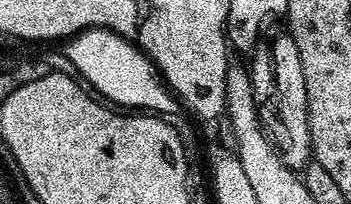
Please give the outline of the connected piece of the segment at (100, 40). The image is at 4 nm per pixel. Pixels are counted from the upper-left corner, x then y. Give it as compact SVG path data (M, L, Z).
M85 29L75 34L65 45L66 57L74 70L105 100L126 109L140 107L142 111L158 113L172 99L160 82L159 70L143 50L109 29Z

